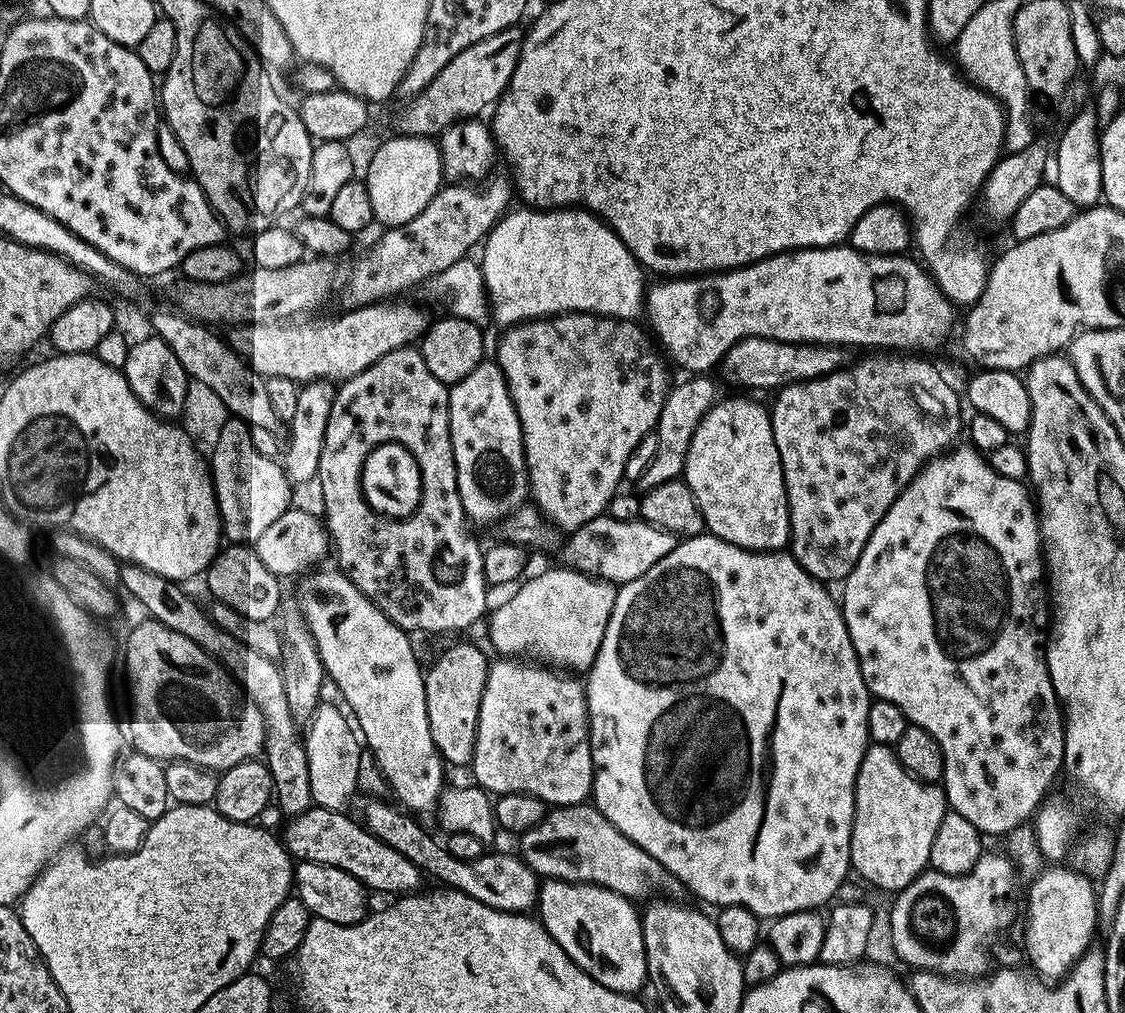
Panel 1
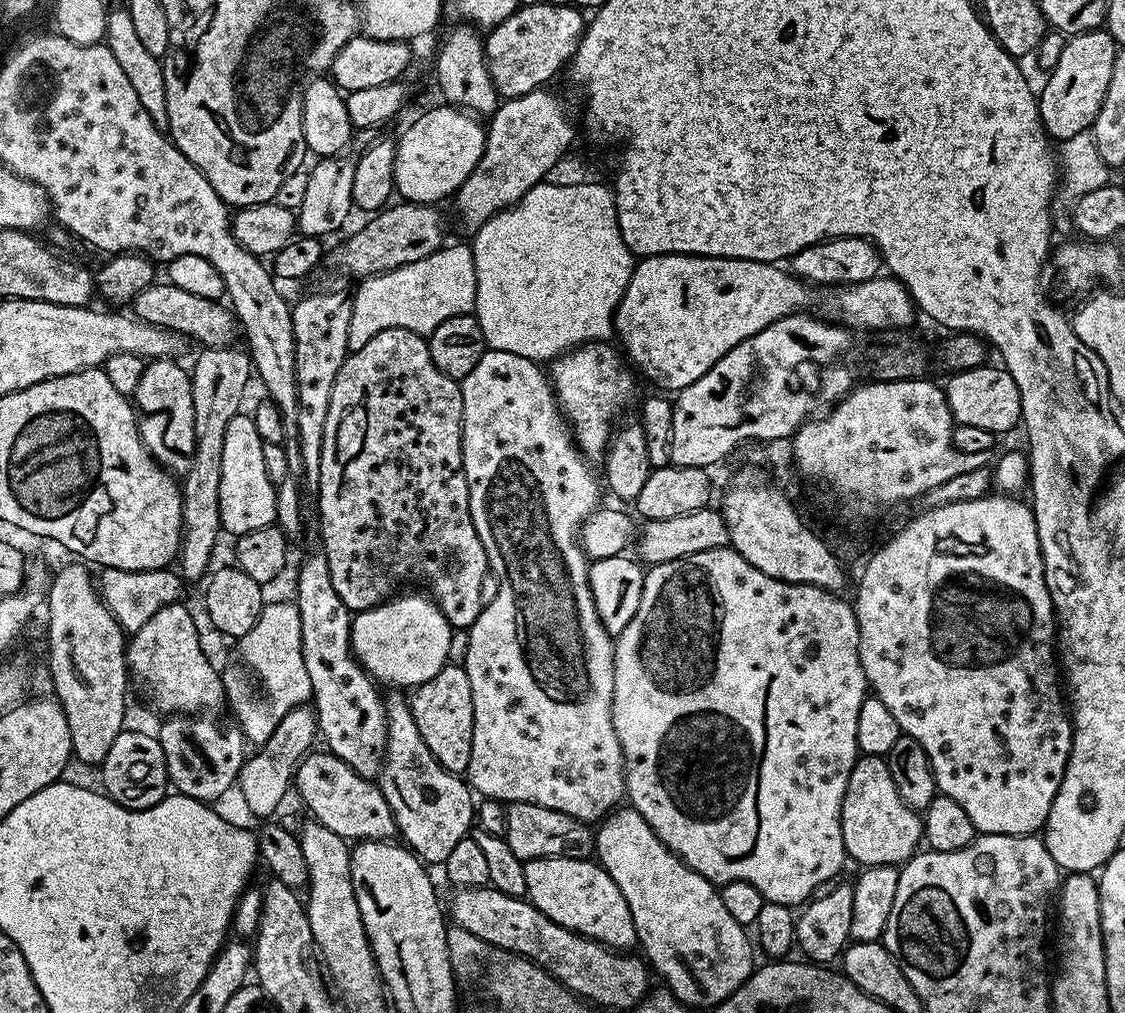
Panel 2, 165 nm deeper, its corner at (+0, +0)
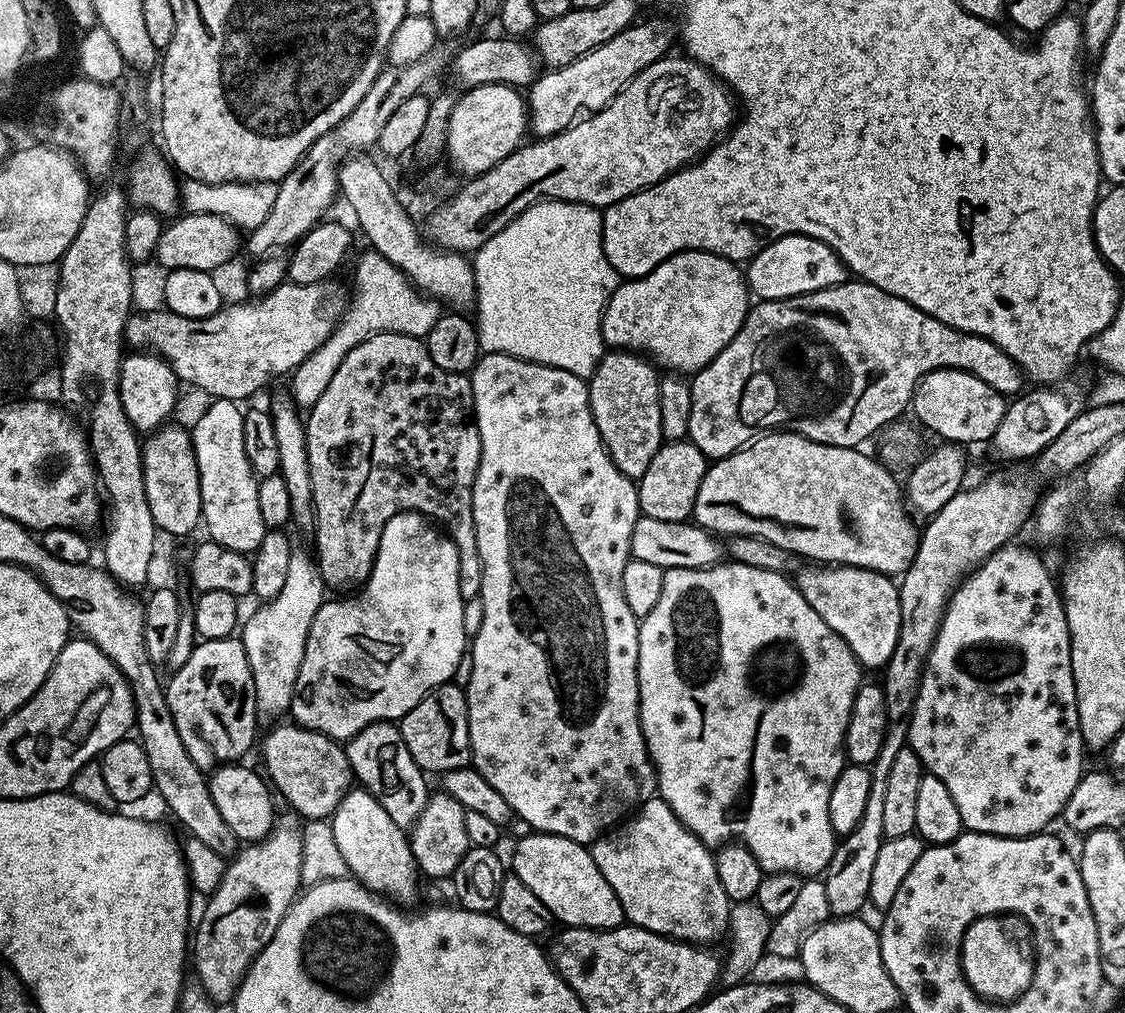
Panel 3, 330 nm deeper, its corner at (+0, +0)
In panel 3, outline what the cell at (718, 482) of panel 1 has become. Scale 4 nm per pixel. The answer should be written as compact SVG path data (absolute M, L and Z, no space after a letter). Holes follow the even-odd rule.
M804 566L795 573L796 589L818 610L822 622L848 643L865 669L883 669L894 654L900 633L900 589L893 577L869 568Z

